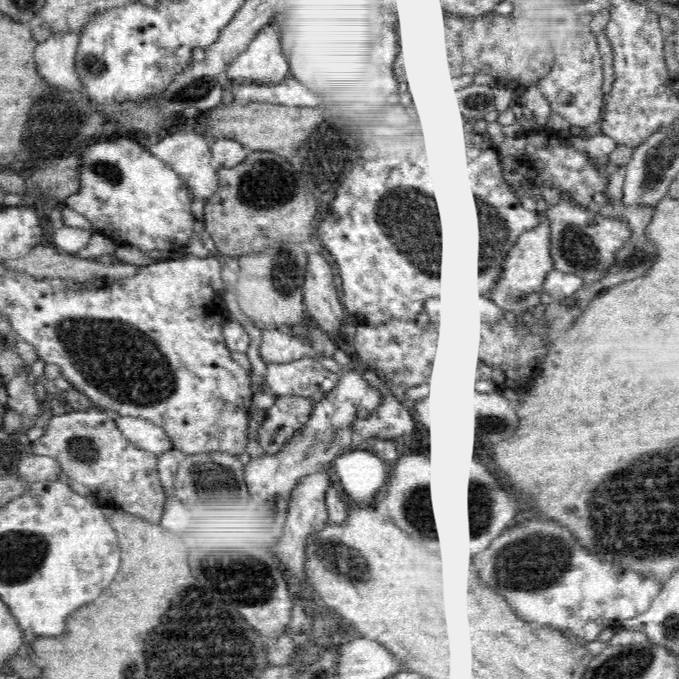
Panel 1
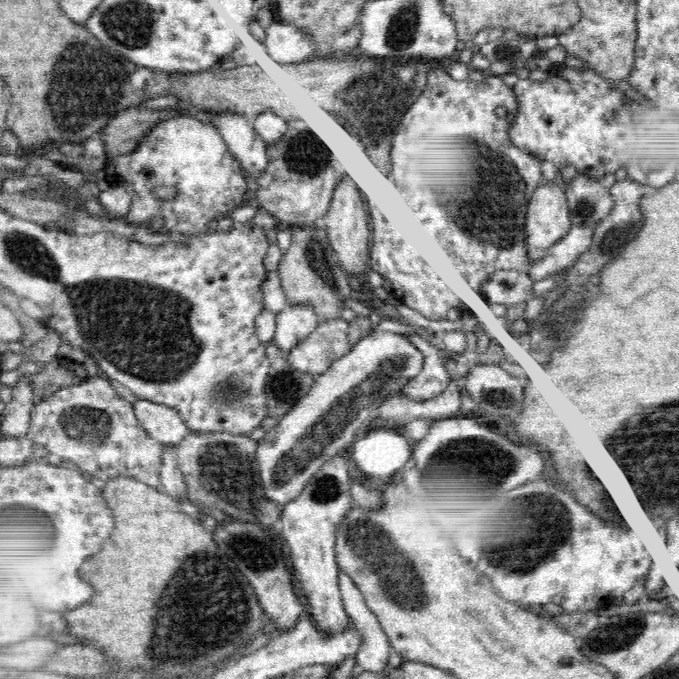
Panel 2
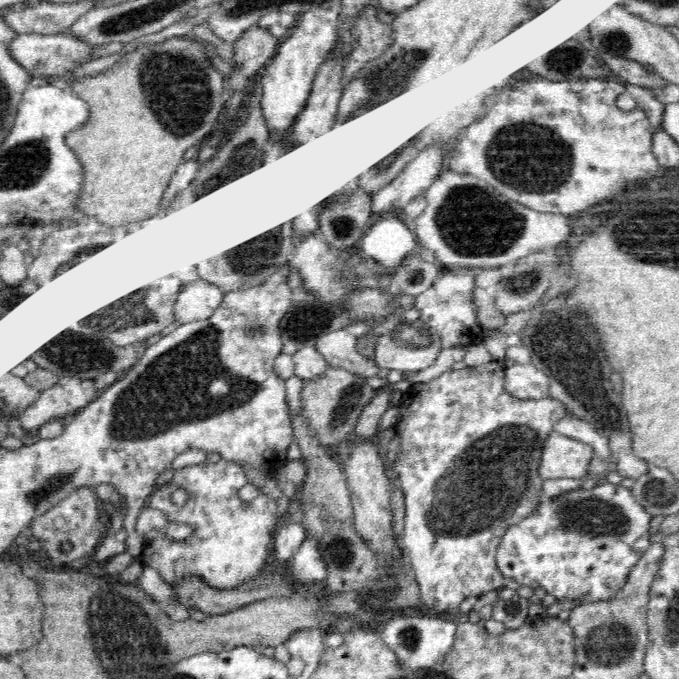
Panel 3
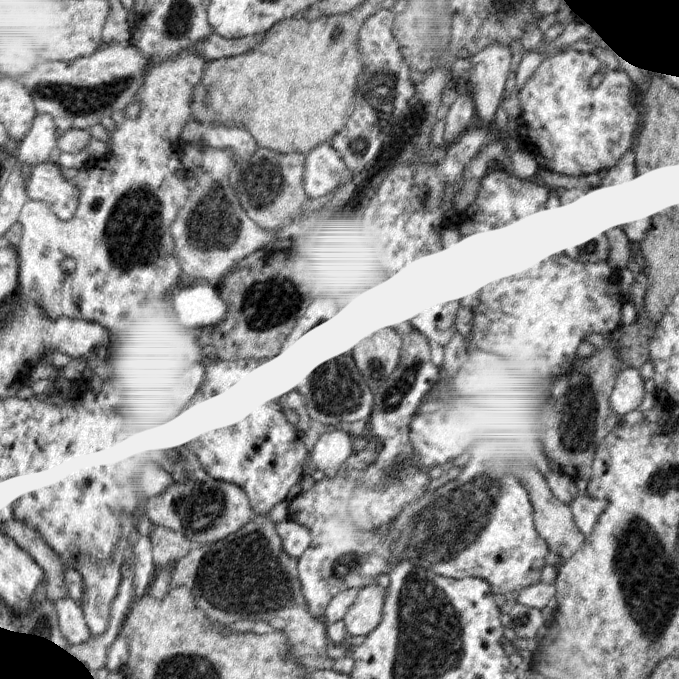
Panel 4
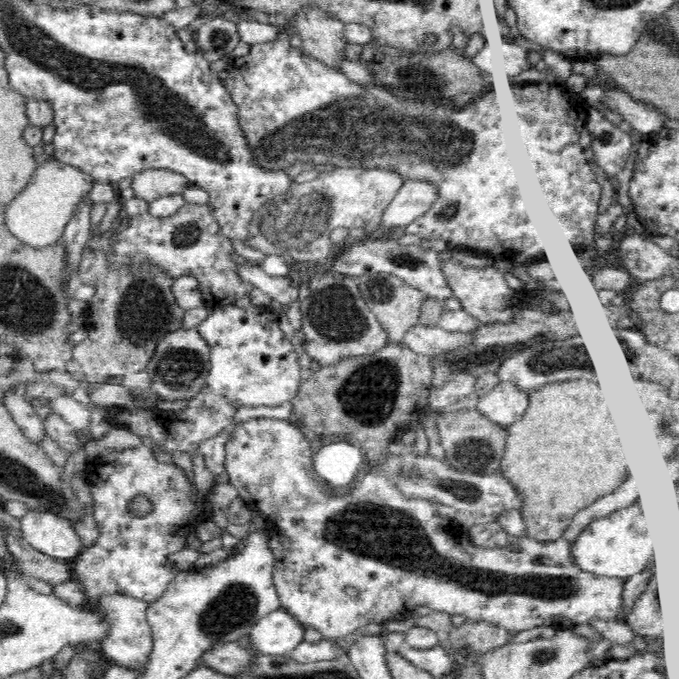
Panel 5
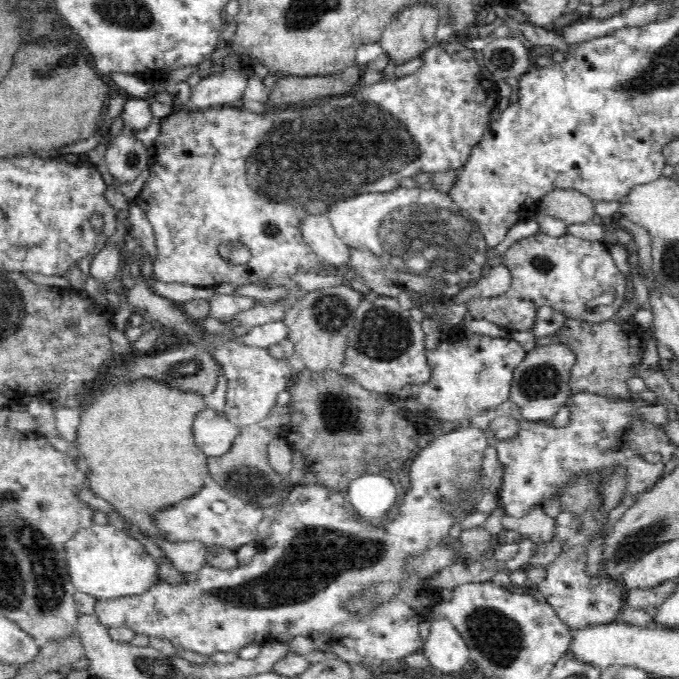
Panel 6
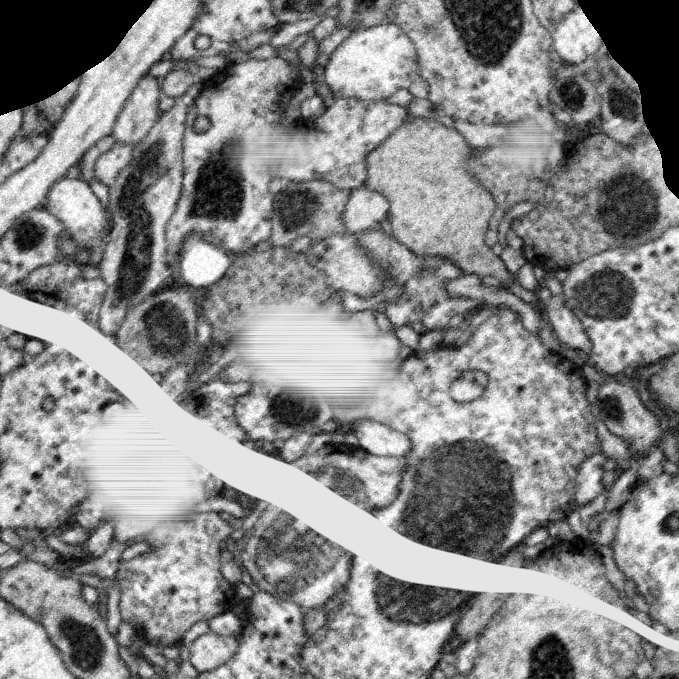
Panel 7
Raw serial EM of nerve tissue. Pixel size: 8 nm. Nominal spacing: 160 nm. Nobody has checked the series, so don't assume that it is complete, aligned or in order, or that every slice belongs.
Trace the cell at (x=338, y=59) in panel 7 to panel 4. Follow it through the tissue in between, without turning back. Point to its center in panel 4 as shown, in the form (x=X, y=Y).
(x=243, y=3)

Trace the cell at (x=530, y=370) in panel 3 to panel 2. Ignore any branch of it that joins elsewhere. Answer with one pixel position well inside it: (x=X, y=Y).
(x=506, y=288)

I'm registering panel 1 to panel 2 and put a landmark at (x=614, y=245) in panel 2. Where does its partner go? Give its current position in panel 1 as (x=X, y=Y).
(x=610, y=278)

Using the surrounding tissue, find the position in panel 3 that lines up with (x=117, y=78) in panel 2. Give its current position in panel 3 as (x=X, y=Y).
(x=159, y=644)

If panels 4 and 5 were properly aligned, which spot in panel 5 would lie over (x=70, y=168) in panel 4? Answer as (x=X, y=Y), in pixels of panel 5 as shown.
(x=393, y=617)

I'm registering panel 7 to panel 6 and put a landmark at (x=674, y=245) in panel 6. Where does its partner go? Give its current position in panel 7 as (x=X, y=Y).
(x=109, y=669)

